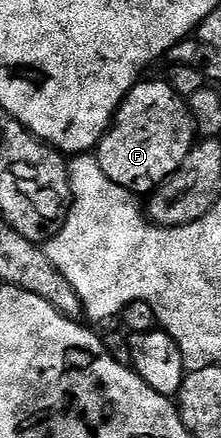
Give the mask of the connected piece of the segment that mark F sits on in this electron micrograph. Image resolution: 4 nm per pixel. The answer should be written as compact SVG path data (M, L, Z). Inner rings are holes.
M139 82L123 98L122 105L115 110L115 118L111 120L111 128L103 134L103 140L100 141L97 148L99 167L107 174L109 181L121 185L125 190L139 197L143 197L143 194L146 196L148 193L154 192L156 187L163 186L185 161L185 157L189 157L189 153L197 142L195 122L190 109L187 108L187 99L176 93L170 82L147 82Z

